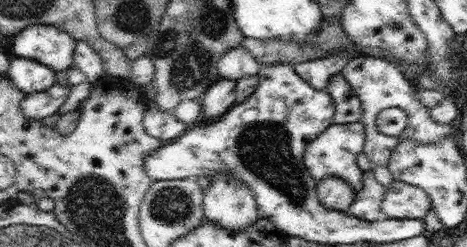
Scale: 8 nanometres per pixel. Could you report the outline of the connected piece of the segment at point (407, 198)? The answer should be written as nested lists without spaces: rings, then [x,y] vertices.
[[[394,180],[386,188],[381,211],[389,218],[424,220],[431,207],[431,200],[424,189],[403,181]]]

